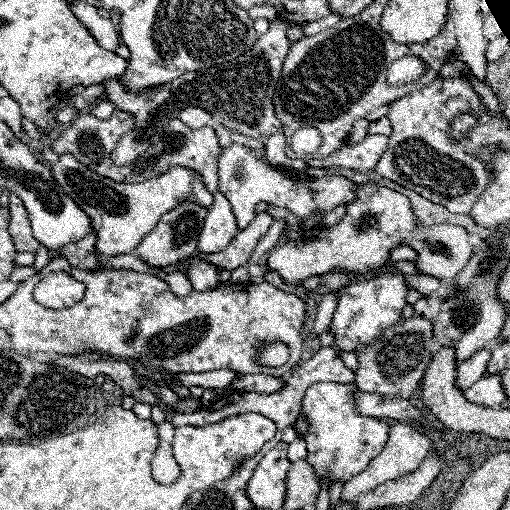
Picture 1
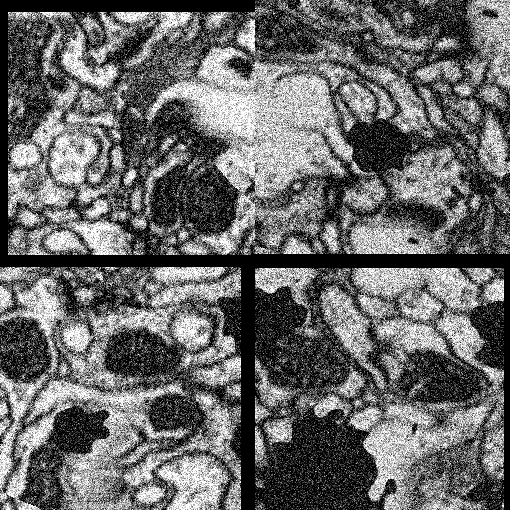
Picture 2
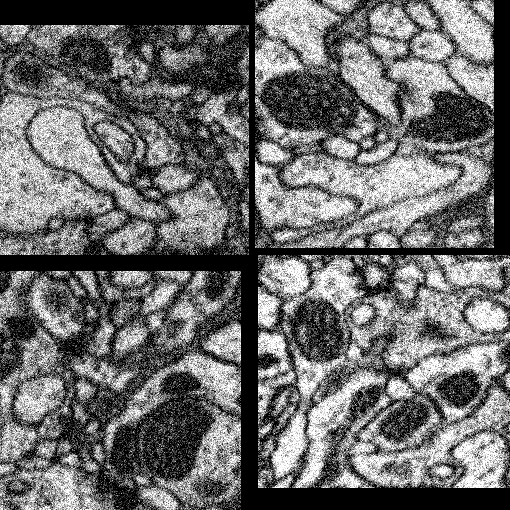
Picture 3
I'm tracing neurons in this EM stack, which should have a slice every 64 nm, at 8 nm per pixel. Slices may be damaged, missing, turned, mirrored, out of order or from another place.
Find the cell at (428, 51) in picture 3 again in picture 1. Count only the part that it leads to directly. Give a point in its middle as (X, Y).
(505, 353)

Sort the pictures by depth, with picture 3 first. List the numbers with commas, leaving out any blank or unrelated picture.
3, 2, 1

